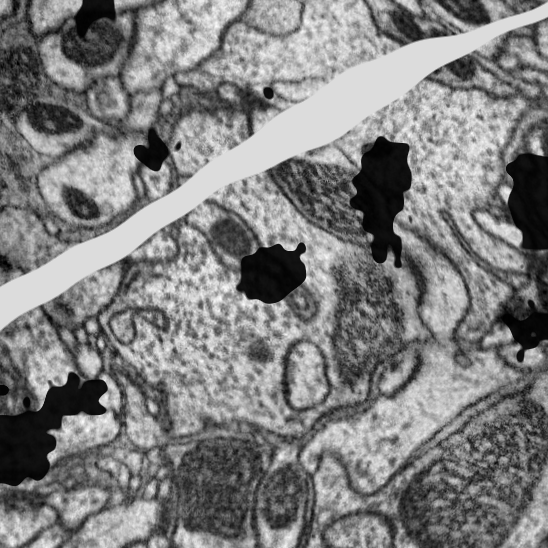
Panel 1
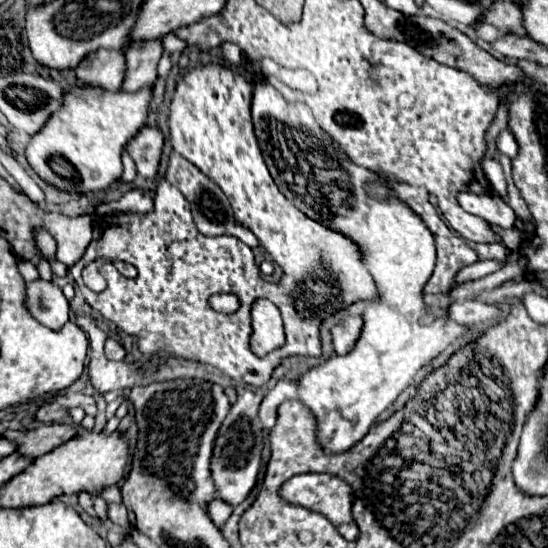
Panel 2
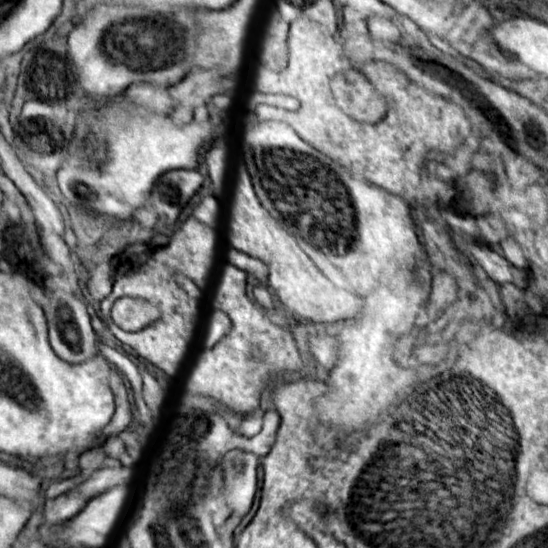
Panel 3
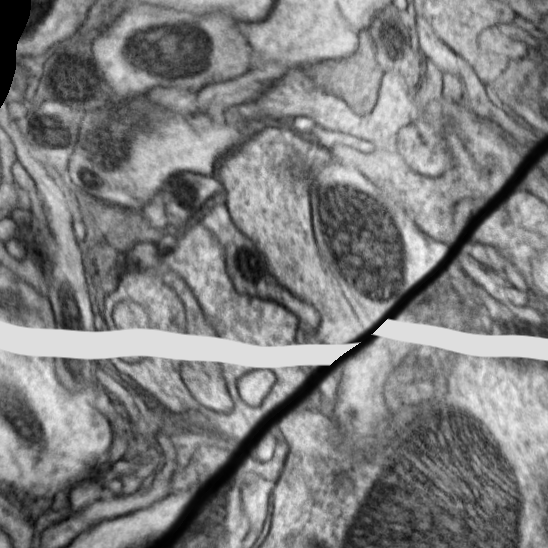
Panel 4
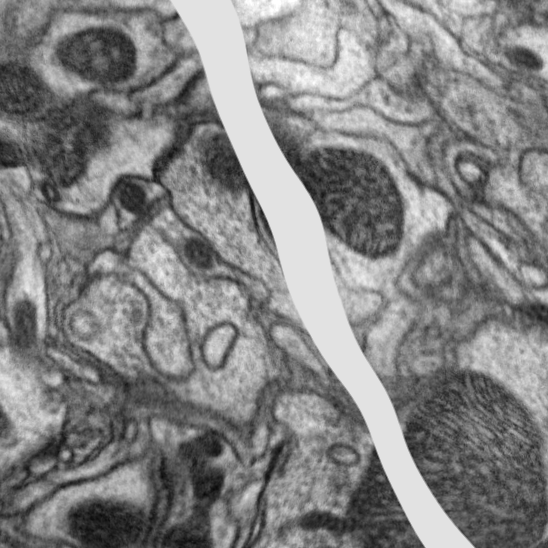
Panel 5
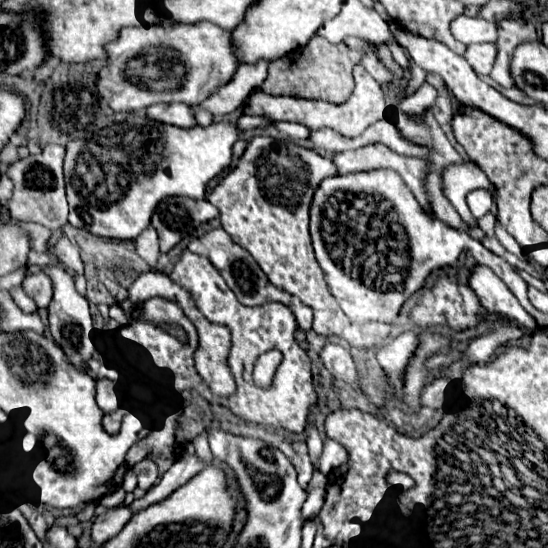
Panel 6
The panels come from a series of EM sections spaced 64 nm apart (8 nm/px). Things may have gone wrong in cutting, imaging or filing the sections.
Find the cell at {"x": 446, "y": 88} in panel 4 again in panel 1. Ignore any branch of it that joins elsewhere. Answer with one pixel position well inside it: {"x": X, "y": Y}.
{"x": 409, "y": 1}

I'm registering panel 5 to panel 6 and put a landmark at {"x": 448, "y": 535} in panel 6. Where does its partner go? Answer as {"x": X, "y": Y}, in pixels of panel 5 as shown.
{"x": 389, "y": 509}

